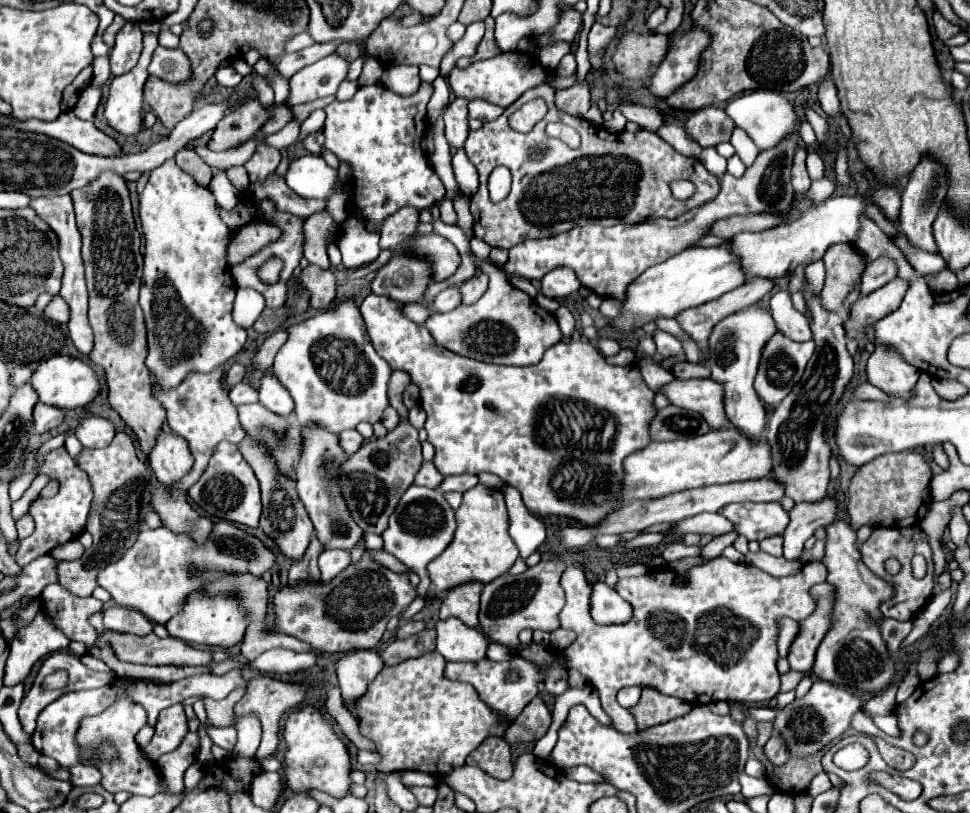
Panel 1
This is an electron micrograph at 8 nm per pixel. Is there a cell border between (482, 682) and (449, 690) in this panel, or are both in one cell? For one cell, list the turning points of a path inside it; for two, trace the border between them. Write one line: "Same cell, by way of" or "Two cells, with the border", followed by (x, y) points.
Two cells, with the border (447, 662), (444, 675), (449, 680), (461, 681), (472, 685), (478, 692), (478, 697), (500, 719), (510, 723)

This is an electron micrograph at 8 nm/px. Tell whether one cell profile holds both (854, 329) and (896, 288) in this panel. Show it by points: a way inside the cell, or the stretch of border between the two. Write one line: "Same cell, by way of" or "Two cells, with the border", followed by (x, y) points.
Same cell, by way of (859, 321)

